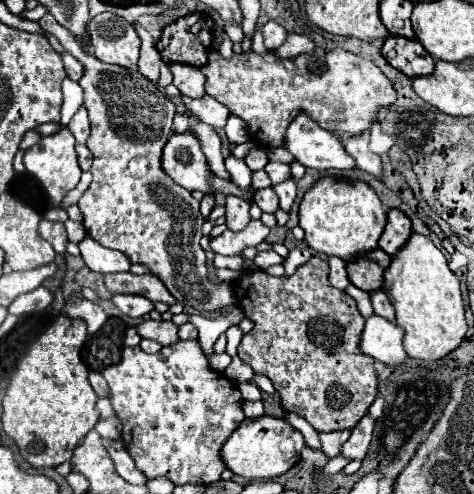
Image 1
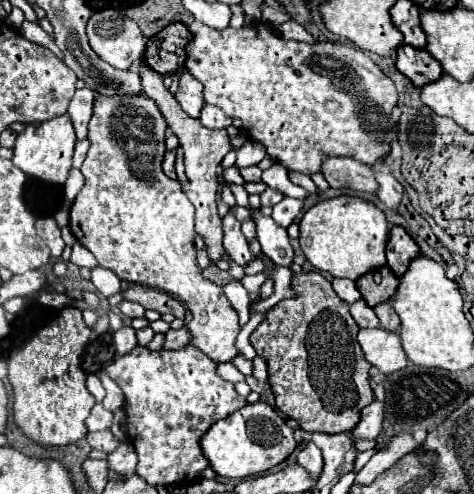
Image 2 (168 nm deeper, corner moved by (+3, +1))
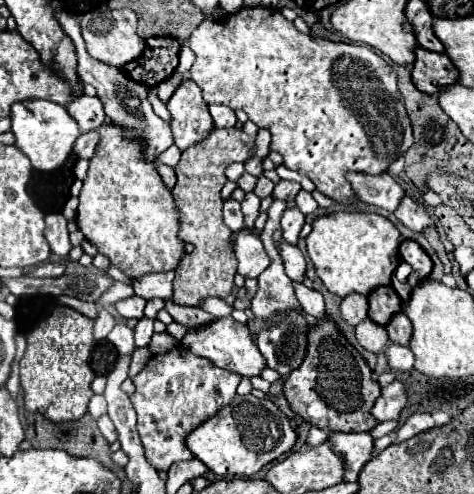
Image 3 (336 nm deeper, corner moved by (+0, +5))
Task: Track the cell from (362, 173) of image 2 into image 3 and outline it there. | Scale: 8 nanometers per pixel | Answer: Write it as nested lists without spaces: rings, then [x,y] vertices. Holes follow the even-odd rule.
[[[349,171],[345,173],[345,177],[361,201],[383,207],[387,211],[395,211],[401,197],[405,195],[403,187],[387,171],[379,175],[363,175]]]

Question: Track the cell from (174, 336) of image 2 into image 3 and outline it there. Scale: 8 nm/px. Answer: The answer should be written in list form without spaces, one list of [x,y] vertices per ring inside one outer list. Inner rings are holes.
[[[165,331],[165,333],[155,333],[153,335],[153,339],[149,343],[149,349],[151,349],[151,353],[157,355],[157,353],[167,353],[167,351],[171,351],[177,345],[179,345],[179,341]]]

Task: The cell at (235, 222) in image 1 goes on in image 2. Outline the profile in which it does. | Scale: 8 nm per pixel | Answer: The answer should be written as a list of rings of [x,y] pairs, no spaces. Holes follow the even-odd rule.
[[[228,213],[224,217],[222,227],[224,227],[224,249],[228,251],[232,261],[236,261],[240,267],[246,267],[250,261],[254,261],[256,255],[250,251],[248,241],[240,231],[240,221],[234,219],[232,213]]]

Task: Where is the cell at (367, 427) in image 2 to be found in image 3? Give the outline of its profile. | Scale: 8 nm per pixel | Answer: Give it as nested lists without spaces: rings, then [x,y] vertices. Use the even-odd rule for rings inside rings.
[[[395,379],[391,385],[387,385],[387,387],[381,389],[381,395],[379,395],[379,399],[375,401],[371,415],[373,415],[379,423],[383,423],[383,421],[397,419],[403,407],[405,407],[405,391],[403,391],[401,381]]]

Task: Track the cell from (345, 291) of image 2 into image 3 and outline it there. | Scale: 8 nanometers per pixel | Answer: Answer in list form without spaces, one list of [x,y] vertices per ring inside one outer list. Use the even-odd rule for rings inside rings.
[[[351,293],[341,301],[341,315],[351,323],[357,325],[367,317],[367,297],[361,293]]]

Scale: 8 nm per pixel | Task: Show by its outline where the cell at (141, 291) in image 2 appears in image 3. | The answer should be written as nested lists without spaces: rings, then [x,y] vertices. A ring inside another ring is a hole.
[[[165,299],[165,309],[167,309],[169,315],[173,317],[173,321],[183,323],[183,325],[187,325],[189,329],[199,327],[199,325],[203,325],[203,323],[207,323],[207,321],[211,319],[211,315],[205,313],[203,309],[191,307],[191,305],[179,305],[179,303],[171,301],[171,299]]]

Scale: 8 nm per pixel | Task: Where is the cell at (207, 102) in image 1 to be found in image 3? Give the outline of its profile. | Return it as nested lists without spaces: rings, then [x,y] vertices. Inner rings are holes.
[[[209,105],[209,113],[213,117],[215,127],[235,127],[237,123],[235,113],[225,105]]]

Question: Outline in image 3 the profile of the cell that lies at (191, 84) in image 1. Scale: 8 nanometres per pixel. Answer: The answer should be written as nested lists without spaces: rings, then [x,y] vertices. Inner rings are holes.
[[[183,79],[177,85],[177,91],[167,101],[167,109],[173,117],[171,131],[175,145],[183,151],[207,137],[207,131],[213,129],[213,119],[207,111],[201,87],[191,79]]]

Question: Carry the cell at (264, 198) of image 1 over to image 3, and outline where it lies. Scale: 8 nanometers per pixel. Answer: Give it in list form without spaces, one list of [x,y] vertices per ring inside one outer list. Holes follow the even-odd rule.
[[[279,181],[279,183],[275,185],[271,197],[289,203],[289,201],[295,199],[295,195],[299,193],[299,189],[301,189],[301,187],[299,187],[299,183],[295,183],[295,181]]]

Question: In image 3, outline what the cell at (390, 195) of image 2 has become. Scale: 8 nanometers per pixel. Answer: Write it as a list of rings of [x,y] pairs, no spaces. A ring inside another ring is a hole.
[[[403,197],[397,211],[395,211],[395,217],[409,229],[413,231],[423,231],[427,227],[433,225],[433,219],[429,217],[429,213],[425,213],[425,207],[421,207],[419,203],[415,203],[411,197]]]

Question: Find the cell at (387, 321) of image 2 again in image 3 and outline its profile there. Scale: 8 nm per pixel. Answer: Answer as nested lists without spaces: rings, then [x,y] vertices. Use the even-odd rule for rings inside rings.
[[[395,313],[391,317],[391,321],[385,325],[387,329],[387,335],[393,343],[401,343],[401,345],[409,345],[409,339],[411,339],[411,321],[407,319],[405,313]]]

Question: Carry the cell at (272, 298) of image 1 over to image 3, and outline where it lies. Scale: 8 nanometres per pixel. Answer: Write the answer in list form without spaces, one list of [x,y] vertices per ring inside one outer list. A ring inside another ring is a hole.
[[[325,315],[325,319],[319,319],[317,325],[309,327],[307,331],[307,355],[303,363],[289,373],[289,377],[283,383],[285,399],[289,401],[291,409],[309,425],[315,425],[323,431],[371,431],[377,421],[371,415],[371,407],[375,399],[381,395],[379,383],[371,377],[371,369],[367,361],[361,357],[361,353],[347,341],[347,337],[341,333],[337,323]]]

